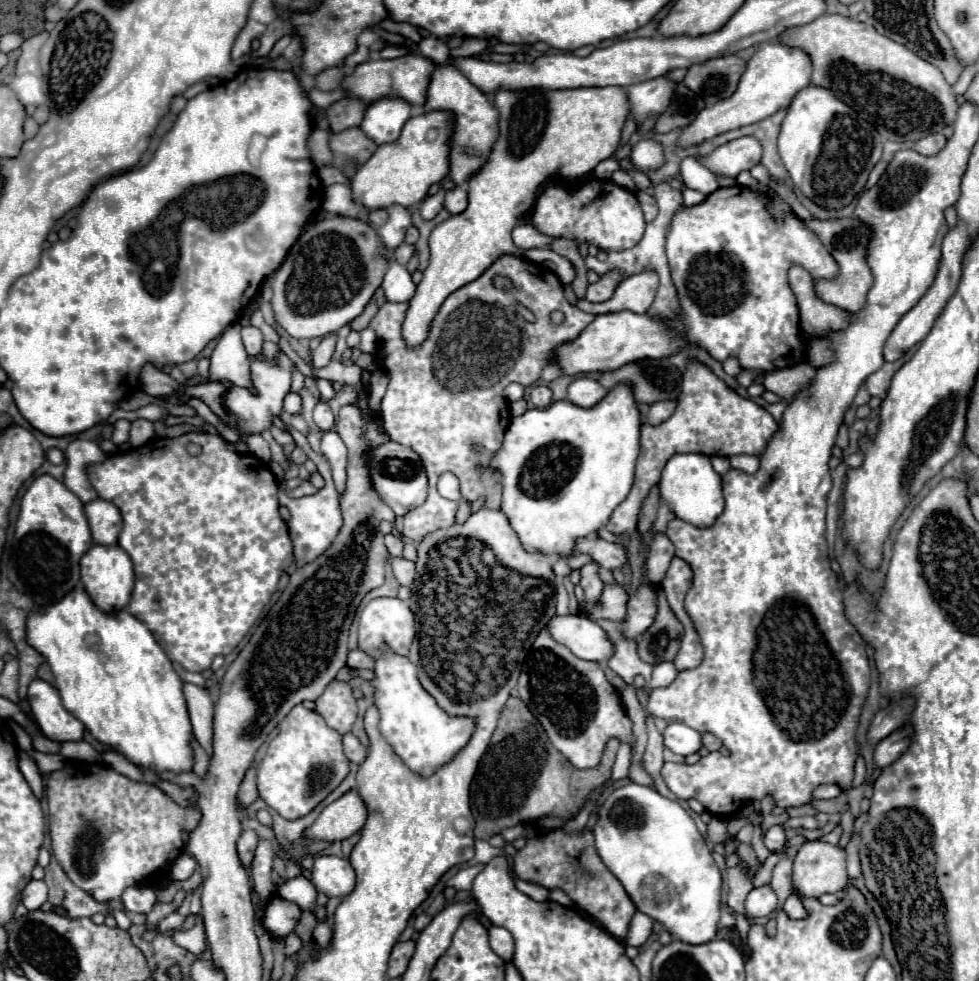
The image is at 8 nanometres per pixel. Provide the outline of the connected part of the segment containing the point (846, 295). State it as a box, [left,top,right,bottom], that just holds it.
[803,218,871,312]

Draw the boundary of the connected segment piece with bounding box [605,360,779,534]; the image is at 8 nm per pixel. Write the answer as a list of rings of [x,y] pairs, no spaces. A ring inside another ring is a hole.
[[[689,360],[683,372],[681,394],[677,398],[677,408],[671,418],[661,422],[659,426],[641,426],[641,452],[635,466],[635,480],[629,496],[615,508],[607,522],[607,530],[613,534],[631,534],[637,528],[637,516],[641,504],[651,486],[659,482],[659,474],[665,462],[679,452],[699,452],[705,456],[733,456],[733,454],[753,454],[759,456],[769,438],[777,432],[779,424],[765,408],[755,404],[749,398],[739,396],[733,388],[729,388],[721,378],[713,374],[699,360]]]

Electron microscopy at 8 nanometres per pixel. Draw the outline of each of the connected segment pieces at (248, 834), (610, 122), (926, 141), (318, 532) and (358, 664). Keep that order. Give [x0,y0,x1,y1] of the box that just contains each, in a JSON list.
[[237,830,259,868],[403,86,627,346],[913,132,947,156],[279,426,343,568],[347,650,373,668]]

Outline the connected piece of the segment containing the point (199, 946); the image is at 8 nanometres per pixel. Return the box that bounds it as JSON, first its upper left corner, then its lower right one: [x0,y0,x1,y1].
[173,918,205,956]

